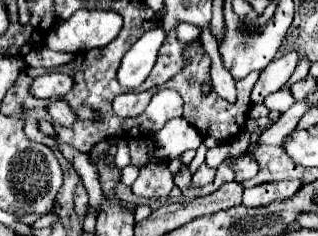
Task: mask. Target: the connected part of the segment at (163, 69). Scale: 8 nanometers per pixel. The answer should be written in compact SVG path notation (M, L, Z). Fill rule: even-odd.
M171 30L167 44L161 46L156 63L149 74L149 78L143 82L135 91L141 92L148 90L158 84L165 84L173 74L177 74L181 70L181 54L183 54L185 44L177 42L175 38L175 30Z

